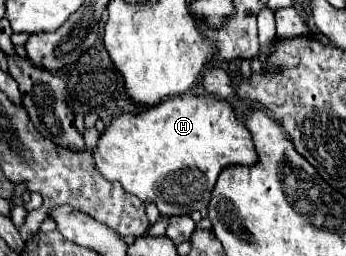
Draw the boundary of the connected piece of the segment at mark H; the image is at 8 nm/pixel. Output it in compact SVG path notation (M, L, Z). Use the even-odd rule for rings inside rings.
M174 96L140 114L120 114L100 136L94 152L96 168L106 180L118 180L126 192L140 200L156 202L160 214L182 216L204 208L210 202L210 192L220 172L230 164L252 166L258 156L252 144L252 134L242 120L236 118L232 104L216 96Z

